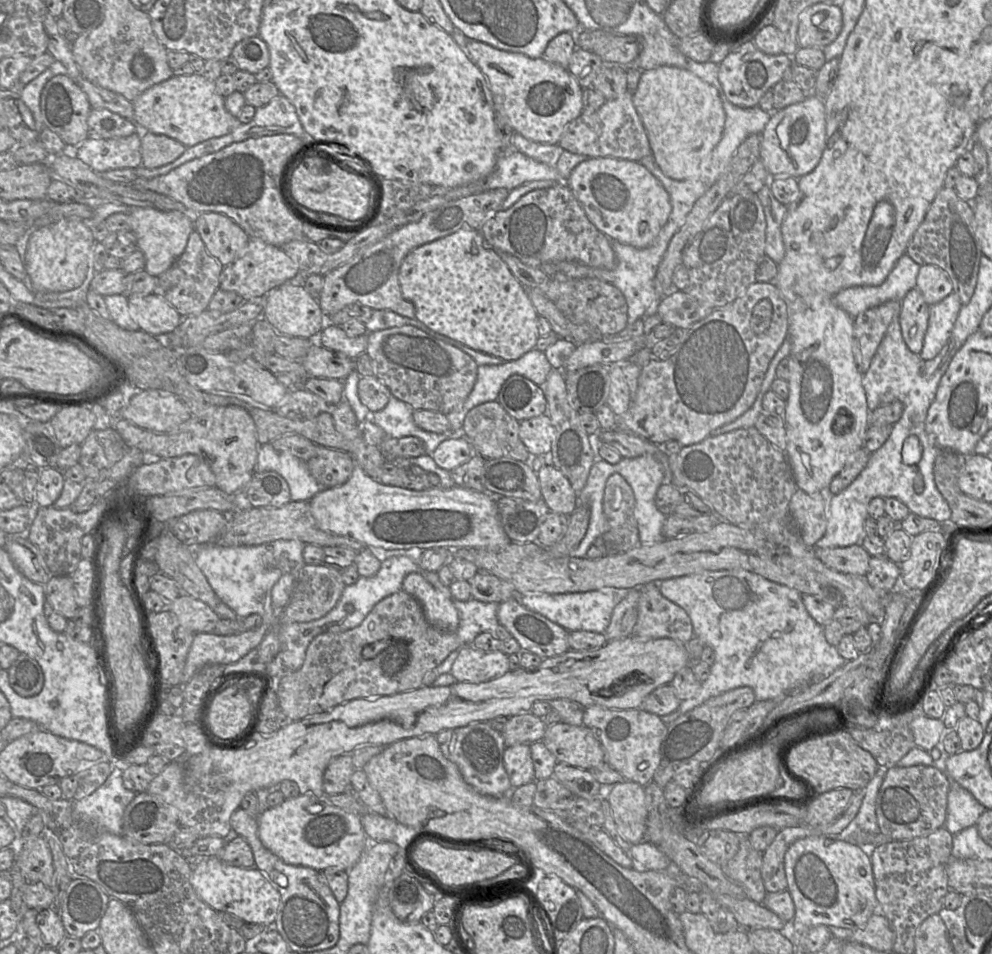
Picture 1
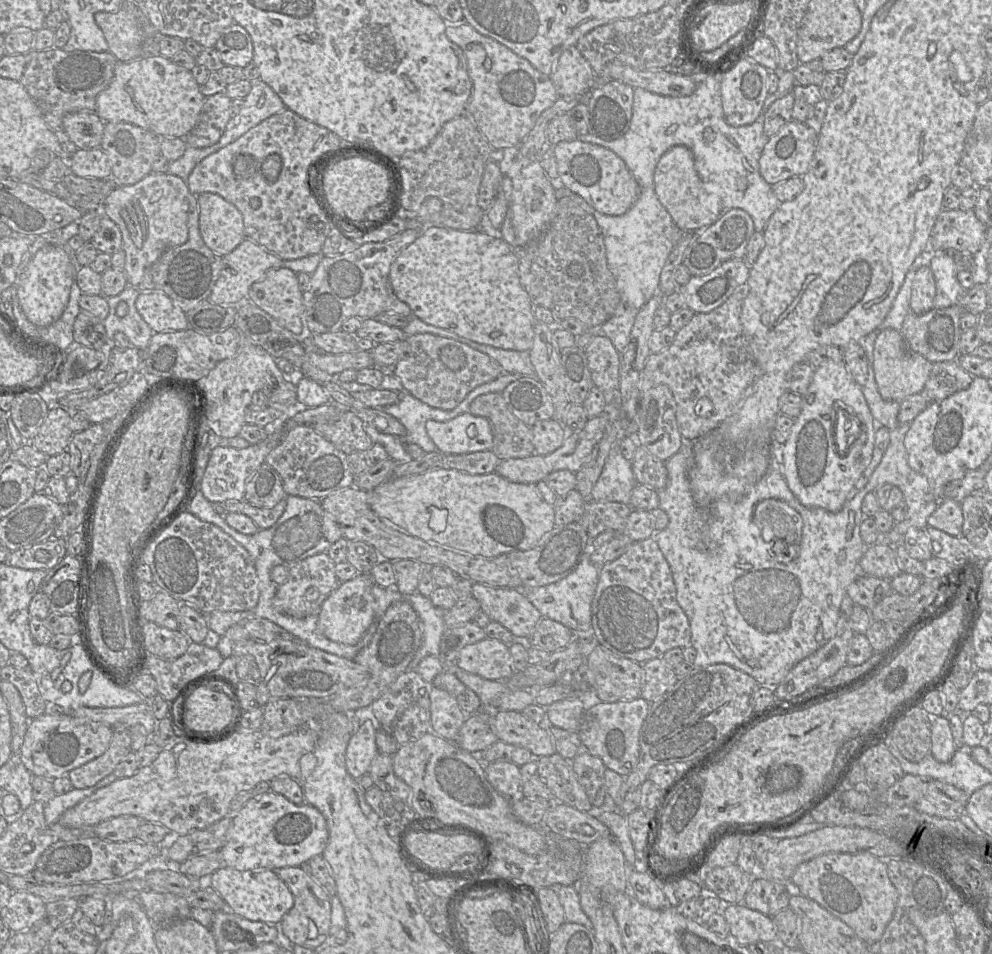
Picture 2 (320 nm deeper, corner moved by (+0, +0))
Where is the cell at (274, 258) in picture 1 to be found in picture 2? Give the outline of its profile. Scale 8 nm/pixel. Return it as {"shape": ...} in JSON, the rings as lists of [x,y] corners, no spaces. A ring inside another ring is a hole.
{"shape":[[[245,238],[232,252],[222,257],[219,277],[209,301],[214,304],[238,304],[248,296],[250,287],[271,269],[283,267],[283,260],[255,241]]]}

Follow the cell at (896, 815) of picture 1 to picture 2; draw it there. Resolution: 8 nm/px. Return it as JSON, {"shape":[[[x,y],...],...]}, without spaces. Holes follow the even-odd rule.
{"shape":[[[927,780],[927,791],[915,809],[931,817],[957,820],[966,812],[971,795],[940,780]]]}

